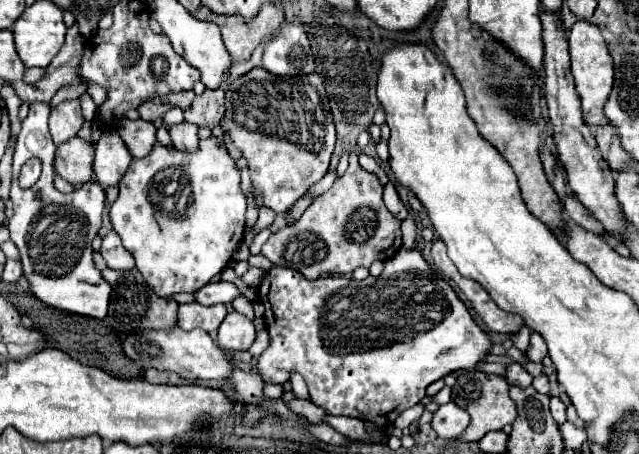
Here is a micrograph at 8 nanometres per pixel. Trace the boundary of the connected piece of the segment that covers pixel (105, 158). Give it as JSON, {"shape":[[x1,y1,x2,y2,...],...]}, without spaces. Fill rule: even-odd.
{"shape":[[103,131,95,145,95,177,103,187,117,187,133,157,117,131]]}

